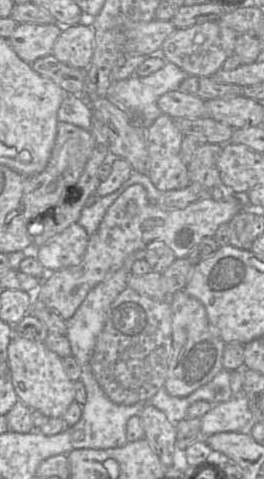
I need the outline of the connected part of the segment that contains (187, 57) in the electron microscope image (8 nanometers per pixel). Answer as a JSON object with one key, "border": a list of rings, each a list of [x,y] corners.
{"border":[[[208,21],[187,28],[175,29],[162,44],[160,54],[187,76],[213,76],[225,60],[234,54],[238,34],[220,21]]]}

